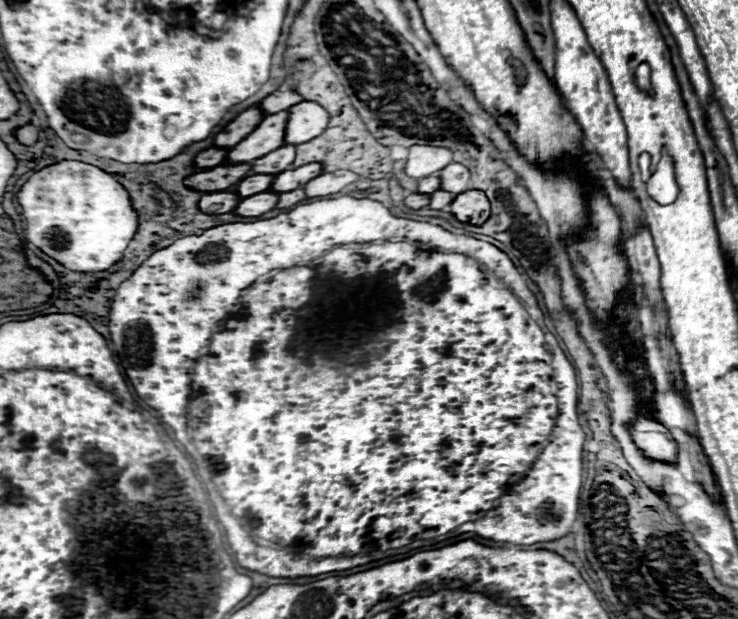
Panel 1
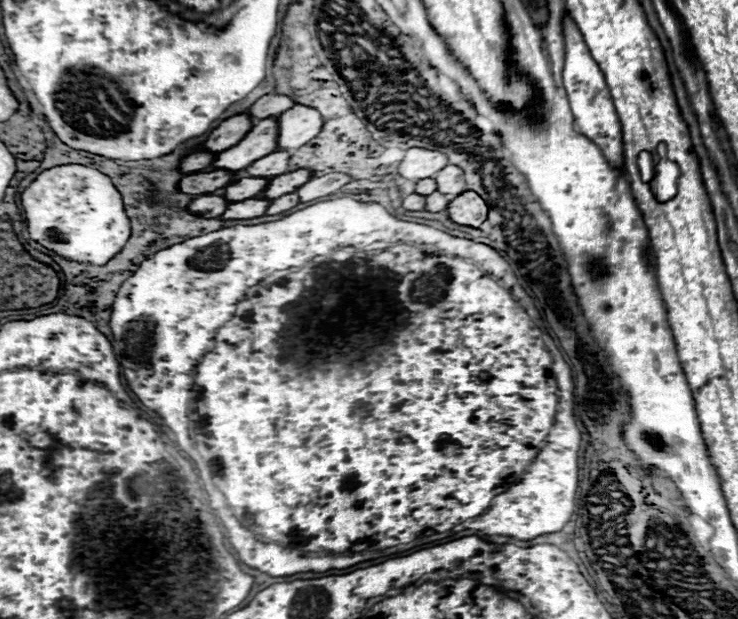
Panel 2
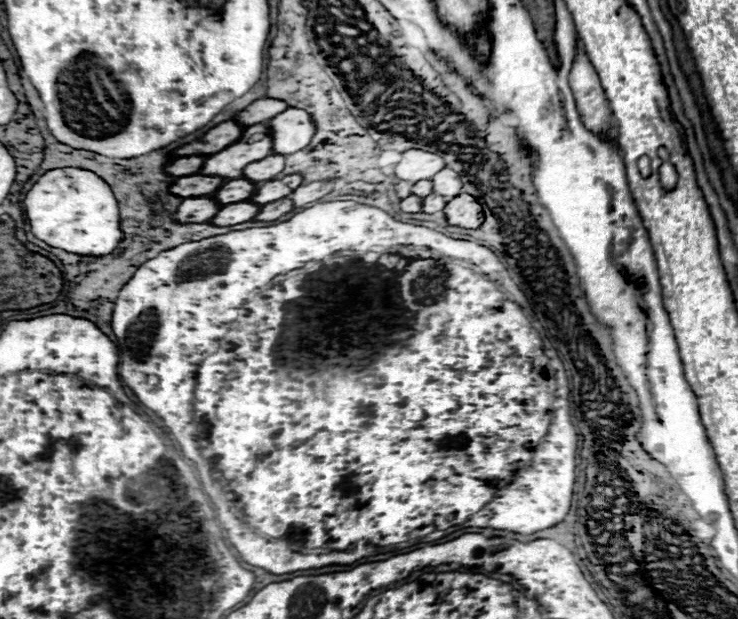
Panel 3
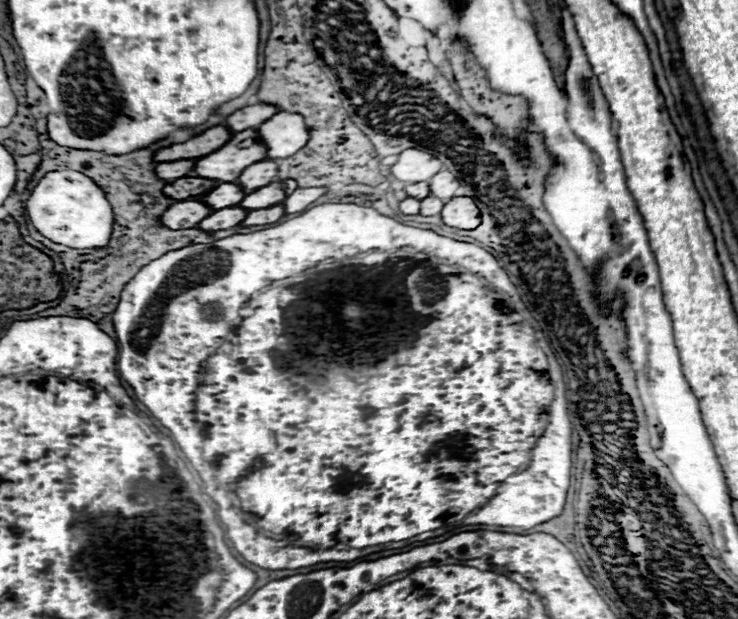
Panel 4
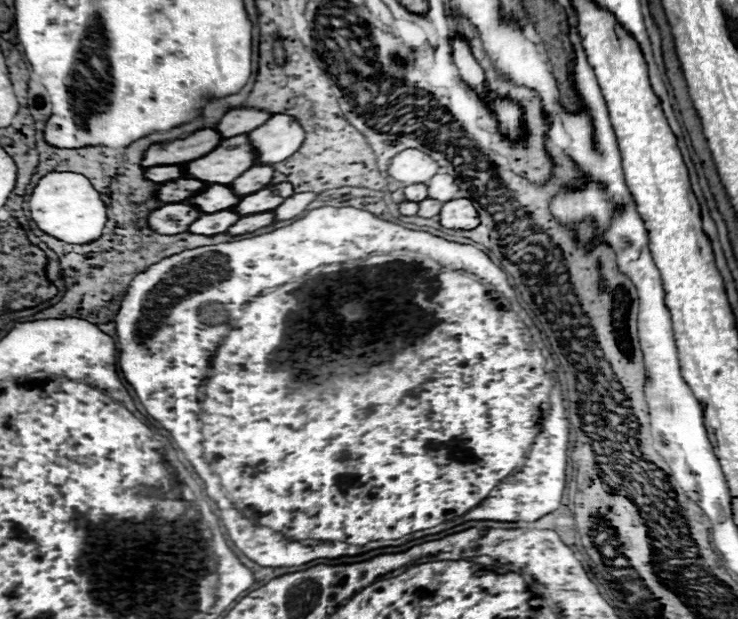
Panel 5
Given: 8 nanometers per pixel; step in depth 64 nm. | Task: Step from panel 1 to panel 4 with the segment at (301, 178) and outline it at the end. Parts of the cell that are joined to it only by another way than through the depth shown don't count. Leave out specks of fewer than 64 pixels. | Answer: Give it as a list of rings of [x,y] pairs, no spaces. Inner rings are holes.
[[[292,178],[268,184],[266,188],[258,188],[256,192],[250,192],[246,196],[246,200],[242,200],[240,206],[250,208],[250,210],[260,210],[260,208],[268,208],[272,204],[278,204],[282,200],[286,200],[294,190],[298,188],[298,182]]]

